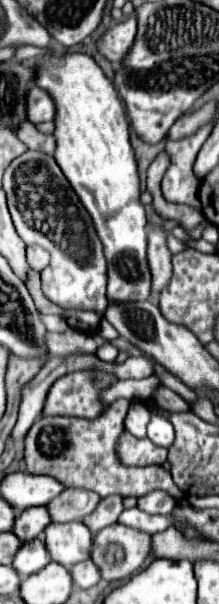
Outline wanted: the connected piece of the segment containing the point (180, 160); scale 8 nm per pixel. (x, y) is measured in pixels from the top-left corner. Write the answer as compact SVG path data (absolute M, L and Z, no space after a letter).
M177 151L173 155L171 167L167 169L167 173L161 181L161 189L163 189L163 197L167 201L183 203L193 209L201 209L199 181L193 173L193 163L195 163L193 155L185 153L185 151Z

